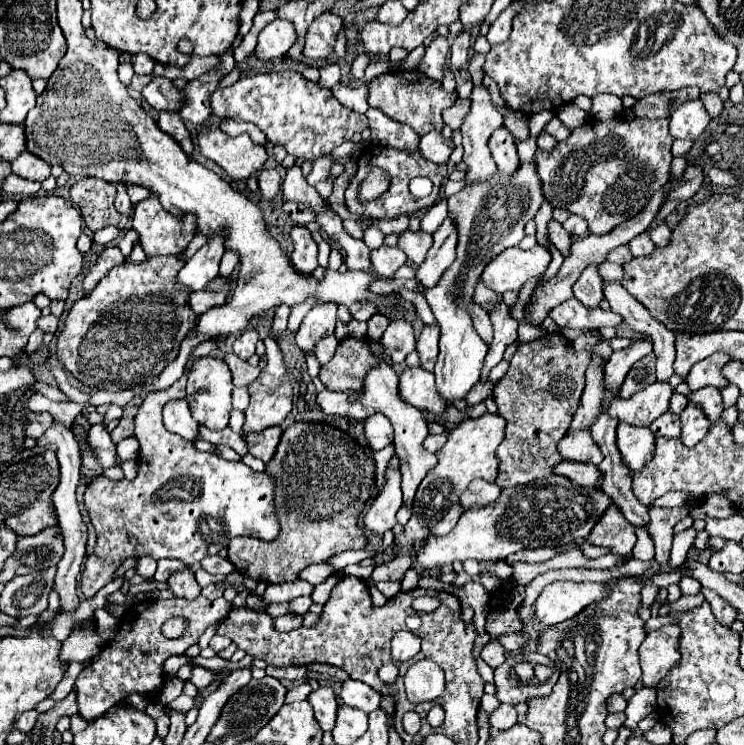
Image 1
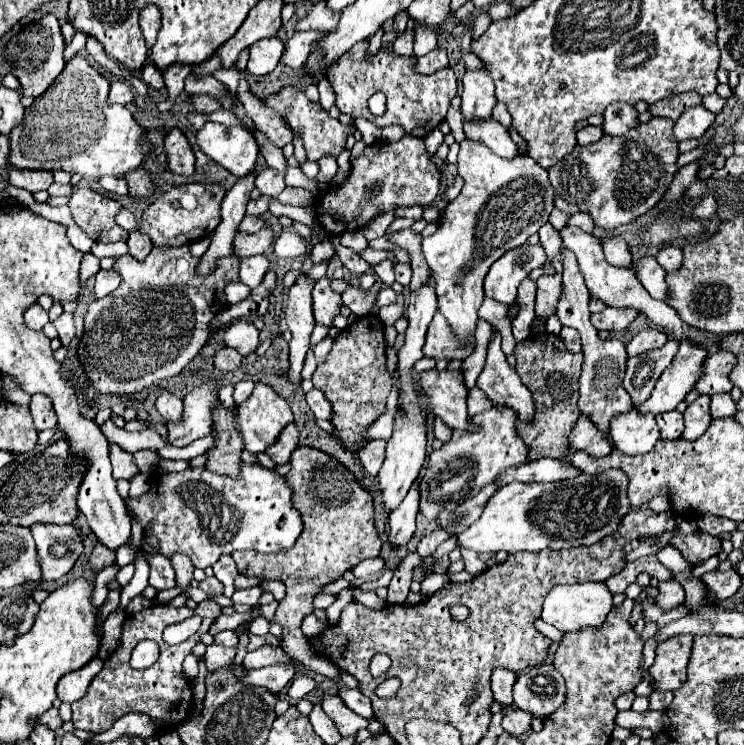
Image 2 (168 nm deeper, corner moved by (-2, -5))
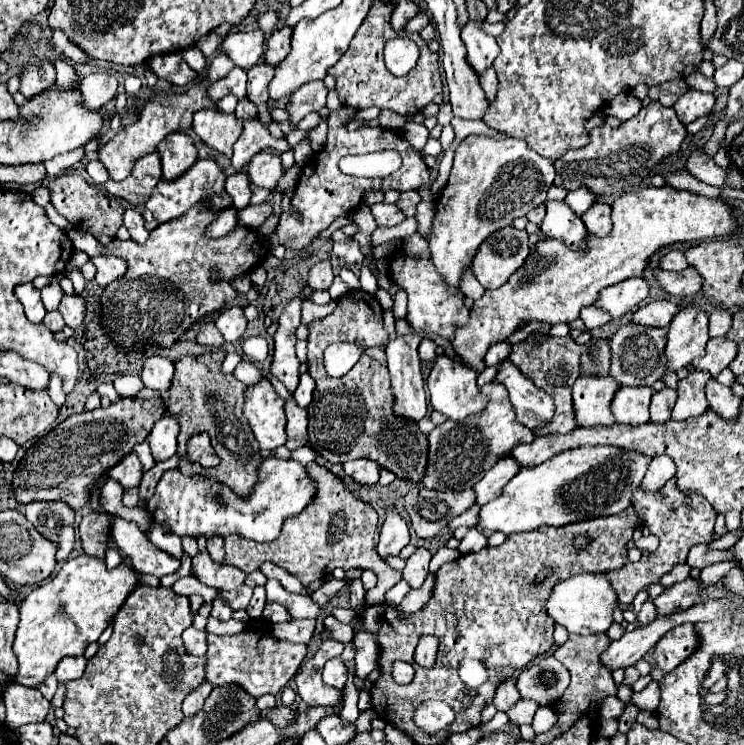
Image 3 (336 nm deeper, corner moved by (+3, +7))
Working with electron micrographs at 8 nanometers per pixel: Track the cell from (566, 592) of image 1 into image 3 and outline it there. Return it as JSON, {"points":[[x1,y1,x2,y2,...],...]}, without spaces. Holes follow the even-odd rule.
{"points":[[576,574,556,582,550,600,546,602,548,614,572,634,598,634,606,632,612,624,612,612,616,608,616,592,604,574]]}

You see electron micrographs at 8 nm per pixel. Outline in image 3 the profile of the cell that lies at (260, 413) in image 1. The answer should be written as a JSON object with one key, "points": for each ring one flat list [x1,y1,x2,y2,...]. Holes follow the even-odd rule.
{"points":[[262,378,244,392,244,416,256,436,260,448,274,450,286,442,284,426,284,400,276,394,274,386]]}

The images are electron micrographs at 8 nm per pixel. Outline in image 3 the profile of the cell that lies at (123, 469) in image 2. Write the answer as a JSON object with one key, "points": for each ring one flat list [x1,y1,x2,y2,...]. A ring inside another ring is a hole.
{"points":[[130,452,116,466,112,466,108,470,108,476,110,478,116,478,124,488,130,488,130,486,138,486,140,484,142,472,144,470,142,470,142,464,140,464,136,452]]}

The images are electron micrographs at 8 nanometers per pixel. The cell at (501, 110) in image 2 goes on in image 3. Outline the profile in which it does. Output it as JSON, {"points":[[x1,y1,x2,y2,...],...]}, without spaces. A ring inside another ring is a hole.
{"points":[[488,68,482,76,480,76,480,84,486,92,486,98,492,102,496,98,496,92,498,92,498,78,496,78,496,72,492,68]]}

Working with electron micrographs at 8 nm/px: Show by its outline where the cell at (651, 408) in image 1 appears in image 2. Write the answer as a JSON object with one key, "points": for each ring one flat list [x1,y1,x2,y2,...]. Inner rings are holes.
{"points":[[683,340,679,352,673,356,671,364,657,380,649,400,645,400,639,406,639,412,643,414,669,412,681,400,685,400,685,396,693,390,695,380,703,376,703,364,707,354,709,354,707,348,695,348,695,344,687,344,687,340]]}

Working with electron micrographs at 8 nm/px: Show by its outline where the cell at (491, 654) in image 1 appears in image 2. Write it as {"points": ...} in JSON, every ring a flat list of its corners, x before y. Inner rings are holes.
{"points":[[495,668,493,676,491,676,491,688,495,694,495,702,501,706,513,706,513,698,511,698,511,688,515,684,517,676,511,670,505,668]]}

